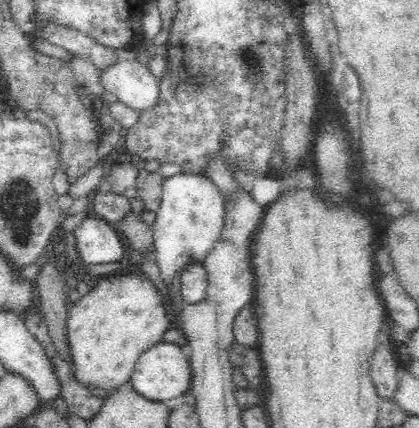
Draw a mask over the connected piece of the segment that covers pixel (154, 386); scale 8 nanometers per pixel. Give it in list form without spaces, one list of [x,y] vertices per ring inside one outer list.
[[[161,340],[141,353],[133,373],[131,374],[131,386],[135,392],[143,394],[143,397],[153,402],[163,402],[176,398],[187,391],[191,383],[191,366],[188,352],[181,346],[174,343],[167,343]]]

